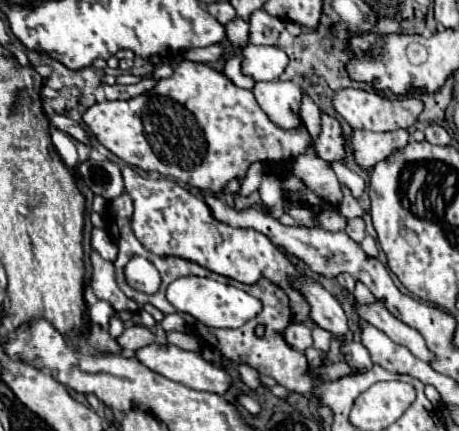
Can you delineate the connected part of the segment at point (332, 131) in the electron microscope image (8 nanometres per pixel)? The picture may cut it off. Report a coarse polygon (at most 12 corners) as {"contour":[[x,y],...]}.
{"contour":[[180,60],[130,100],[82,116],[104,148],[218,194],[250,164],[344,162],[326,112],[318,138],[284,130],[252,90]]}

